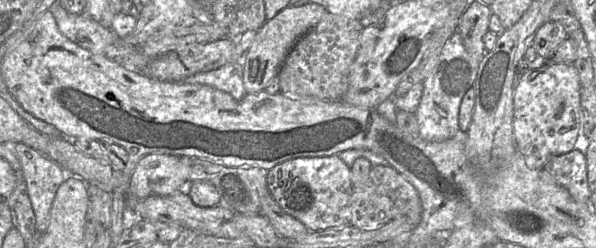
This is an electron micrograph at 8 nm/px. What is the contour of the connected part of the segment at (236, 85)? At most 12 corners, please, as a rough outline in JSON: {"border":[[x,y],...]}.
{"border":[[244,57],[190,75],[183,83],[208,85],[235,100],[246,95]]}

